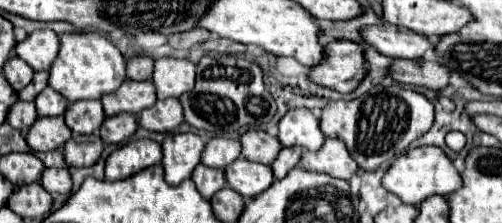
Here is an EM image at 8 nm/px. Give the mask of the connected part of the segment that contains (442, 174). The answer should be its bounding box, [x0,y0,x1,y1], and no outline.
[384,146,460,206]

